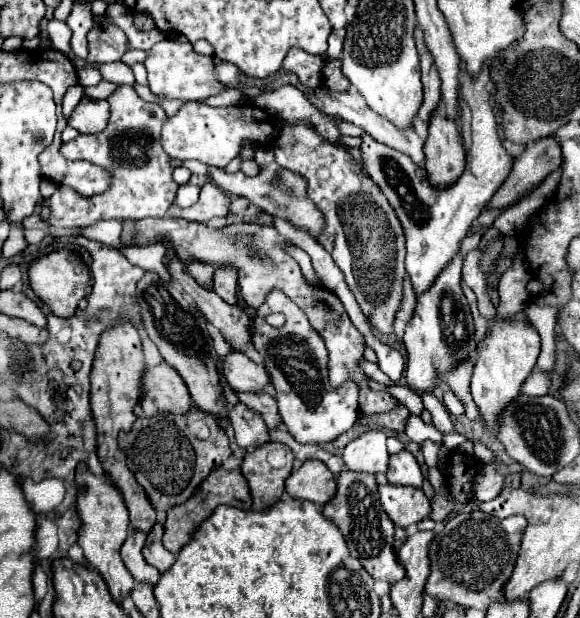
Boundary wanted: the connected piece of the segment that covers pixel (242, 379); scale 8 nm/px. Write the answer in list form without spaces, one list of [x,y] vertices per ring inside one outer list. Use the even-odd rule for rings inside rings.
[[[230,350],[224,356],[222,374],[234,390],[242,390],[242,392],[244,390],[256,392],[266,388],[266,384],[270,384],[266,368],[262,364],[256,364],[254,360],[250,360],[238,350]]]

